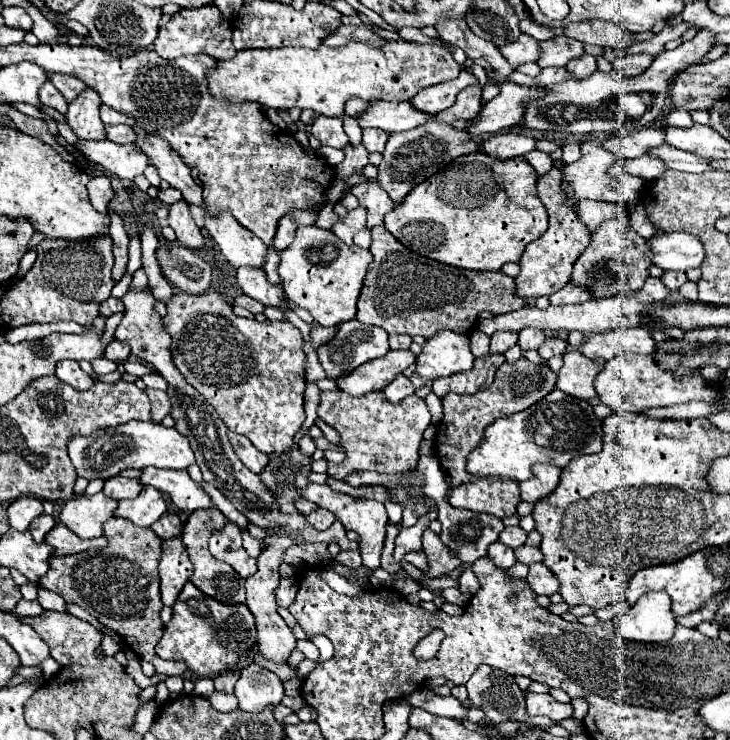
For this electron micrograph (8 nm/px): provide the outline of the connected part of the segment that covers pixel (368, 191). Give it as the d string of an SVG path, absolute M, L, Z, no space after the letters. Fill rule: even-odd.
M369 180L361 186L353 186L349 192L357 196L359 204L367 210L367 228L383 224L383 216L395 206L377 180Z

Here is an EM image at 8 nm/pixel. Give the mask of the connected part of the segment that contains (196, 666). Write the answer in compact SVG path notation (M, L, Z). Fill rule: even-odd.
M191 582L185 584L177 602L173 604L171 622L165 628L163 638L159 640L155 652L161 658L183 660L191 672L197 676L215 678L225 670L235 668L239 656L253 648L257 640L257 630L253 624L253 614L245 604L227 606L209 596L203 596Z

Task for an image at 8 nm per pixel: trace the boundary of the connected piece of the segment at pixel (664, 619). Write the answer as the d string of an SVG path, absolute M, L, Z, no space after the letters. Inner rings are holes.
M649 592L635 606L613 618L617 636L633 642L667 642L673 638L675 616L665 592Z

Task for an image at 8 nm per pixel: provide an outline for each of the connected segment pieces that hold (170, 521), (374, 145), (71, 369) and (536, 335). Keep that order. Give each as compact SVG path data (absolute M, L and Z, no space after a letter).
M165 514L161 520L157 520L151 530L157 532L157 536L161 540L169 540L169 538L175 538L175 536L181 536L181 518L177 514Z
M365 128L363 130L363 146L369 152L383 152L387 140L389 140L389 134L387 132L379 132L375 128Z
M61 360L59 364L55 364L55 376L67 382L69 386L73 386L75 390L89 390L93 386L91 376L85 374L79 368L79 362L73 362L73 360Z
M523 328L519 332L519 346L525 350L537 350L545 340L545 332L539 328Z

